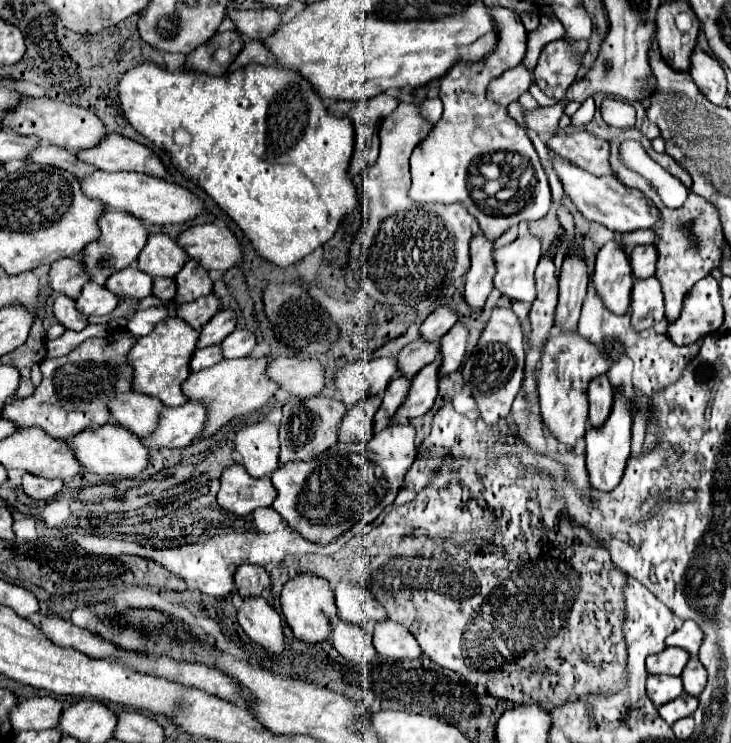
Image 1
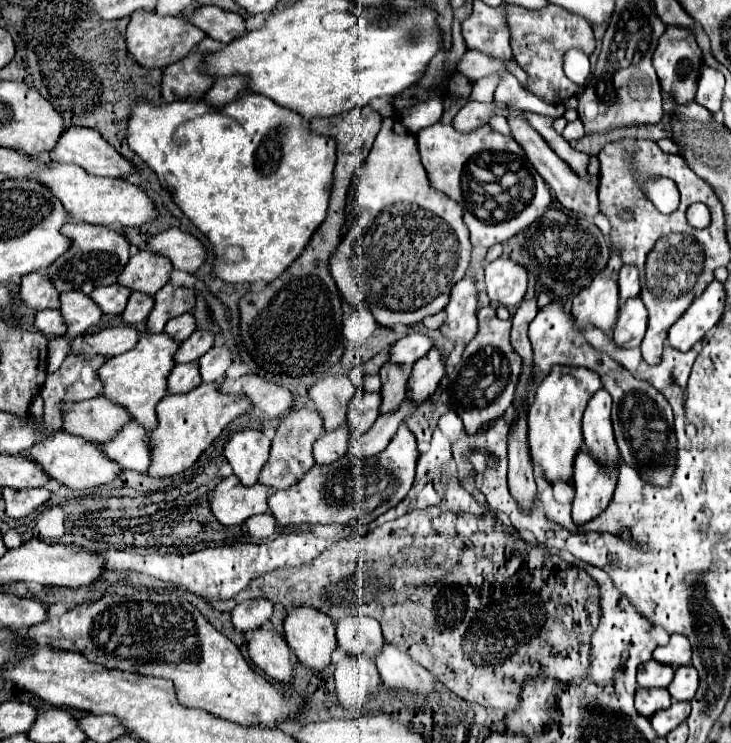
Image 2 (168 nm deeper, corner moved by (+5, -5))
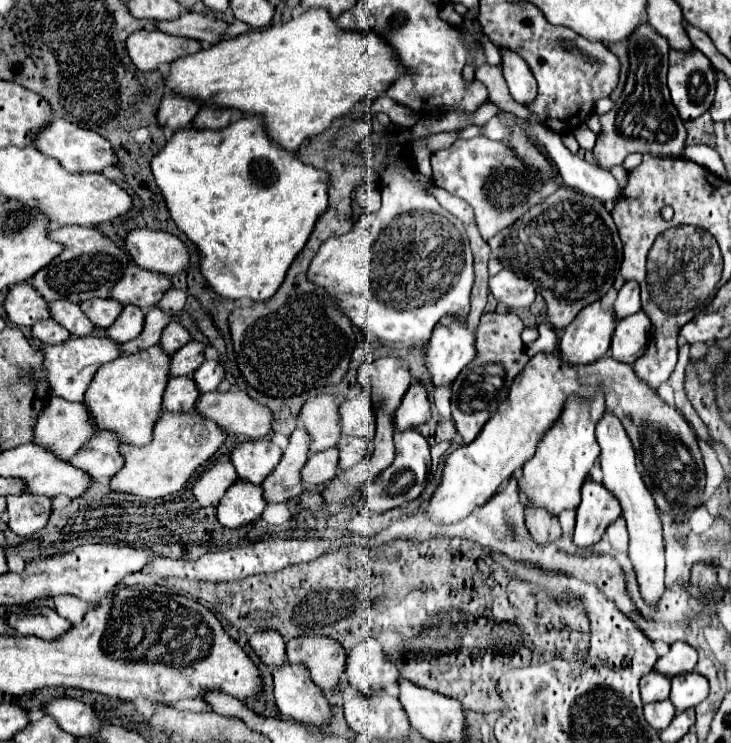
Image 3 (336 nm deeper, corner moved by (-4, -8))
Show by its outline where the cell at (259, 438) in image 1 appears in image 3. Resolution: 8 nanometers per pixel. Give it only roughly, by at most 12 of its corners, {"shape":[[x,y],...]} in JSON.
{"shape":[[248,440],[232,450],[242,480],[262,484],[280,462],[270,440]]}

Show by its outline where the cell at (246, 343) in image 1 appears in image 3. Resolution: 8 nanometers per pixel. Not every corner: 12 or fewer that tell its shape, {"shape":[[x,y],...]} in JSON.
{"shape":[[206,360],[192,380],[200,394],[212,392],[224,378],[218,360]]}

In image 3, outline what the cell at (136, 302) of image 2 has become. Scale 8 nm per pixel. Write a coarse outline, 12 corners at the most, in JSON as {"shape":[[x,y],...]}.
{"shape":[[124,306],[106,330],[110,340],[124,344],[144,328],[144,314]]}

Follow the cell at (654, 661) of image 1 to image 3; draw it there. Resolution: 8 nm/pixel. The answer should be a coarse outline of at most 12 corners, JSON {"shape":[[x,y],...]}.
{"shape":[[650,672],[640,680],[644,704],[666,700],[670,678]]}

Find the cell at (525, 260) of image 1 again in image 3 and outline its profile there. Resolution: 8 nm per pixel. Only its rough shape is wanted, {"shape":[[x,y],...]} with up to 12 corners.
{"shape":[[506,268],[490,292],[508,308],[528,308],[534,286]]}

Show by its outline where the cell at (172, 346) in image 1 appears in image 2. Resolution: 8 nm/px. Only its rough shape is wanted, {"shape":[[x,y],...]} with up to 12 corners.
{"shape":[[143,333],[99,369],[103,395],[155,429],[179,343]]}

